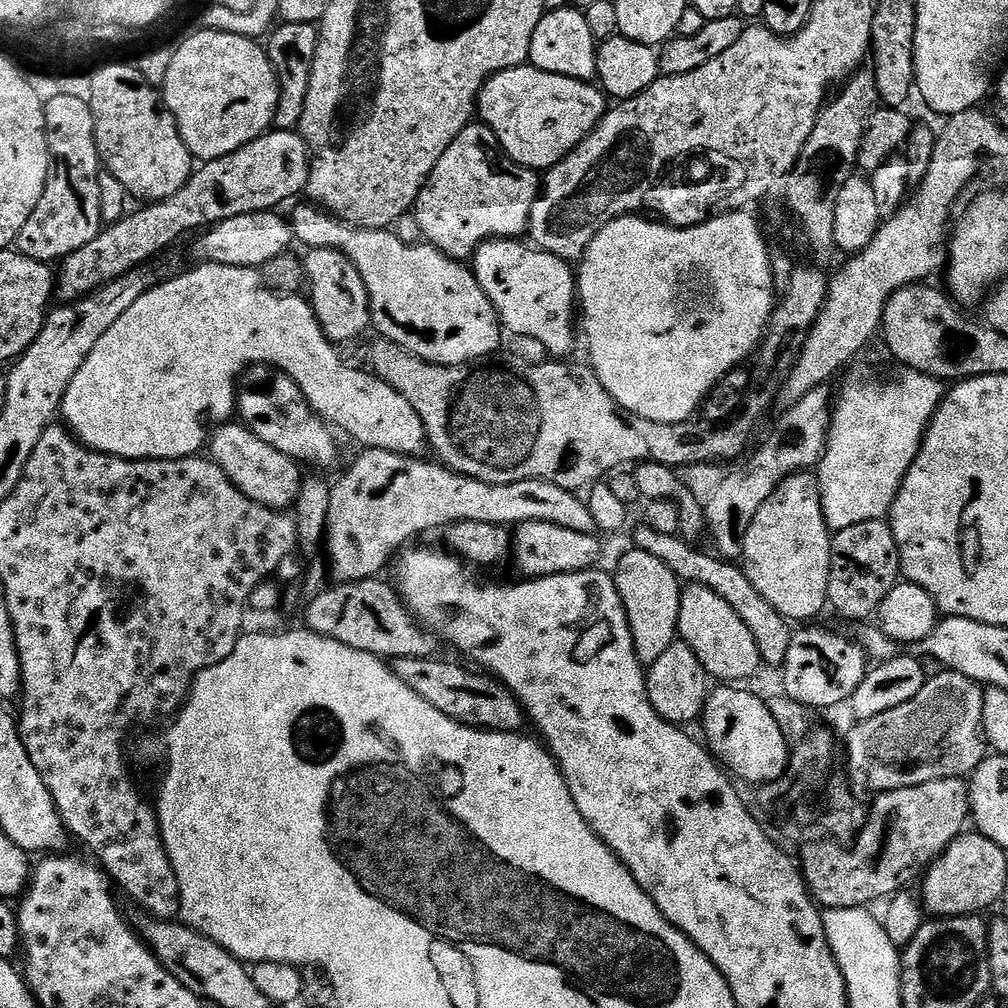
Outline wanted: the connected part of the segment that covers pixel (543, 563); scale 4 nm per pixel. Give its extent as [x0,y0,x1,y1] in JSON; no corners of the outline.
[511,522,600,578]

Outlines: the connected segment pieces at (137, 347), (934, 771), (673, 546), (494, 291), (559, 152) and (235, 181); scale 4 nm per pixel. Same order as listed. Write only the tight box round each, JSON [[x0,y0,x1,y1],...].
[[60,262,426,460],[848,671,986,794],[634,526,793,670],[470,238,578,358],[476,63,610,170],[54,130,310,302]]

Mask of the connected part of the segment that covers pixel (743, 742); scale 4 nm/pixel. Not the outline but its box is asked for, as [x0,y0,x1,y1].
[702,686,789,786]

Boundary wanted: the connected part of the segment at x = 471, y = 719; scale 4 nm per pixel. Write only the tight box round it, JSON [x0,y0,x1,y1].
[390,658,526,732]

